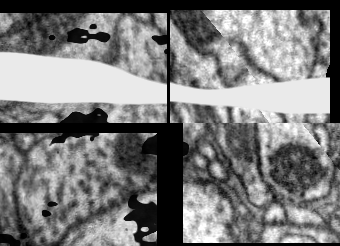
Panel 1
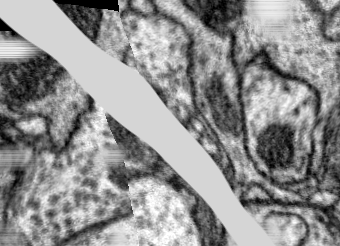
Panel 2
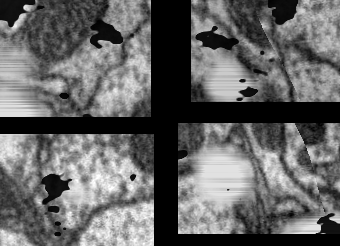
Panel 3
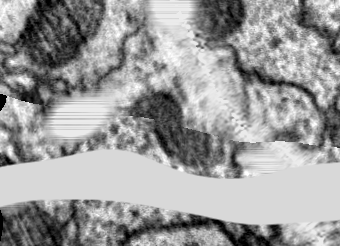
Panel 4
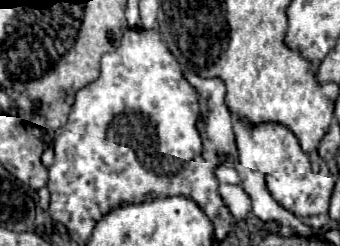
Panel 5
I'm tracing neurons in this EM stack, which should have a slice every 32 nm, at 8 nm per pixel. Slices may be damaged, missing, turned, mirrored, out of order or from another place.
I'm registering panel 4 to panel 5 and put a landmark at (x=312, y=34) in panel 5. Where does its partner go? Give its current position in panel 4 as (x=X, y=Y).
(x=325, y=16)

